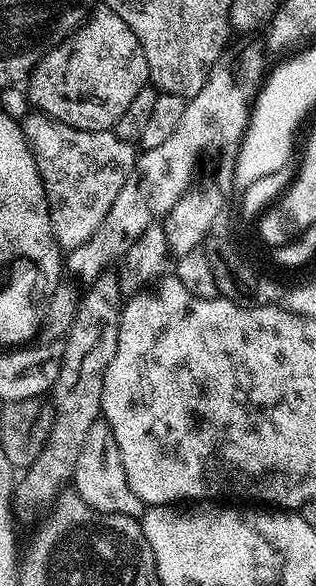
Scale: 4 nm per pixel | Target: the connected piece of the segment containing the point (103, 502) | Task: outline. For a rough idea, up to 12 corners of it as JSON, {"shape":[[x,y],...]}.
{"shape":[[92,423],[72,489],[95,513],[137,518],[116,439]]}

